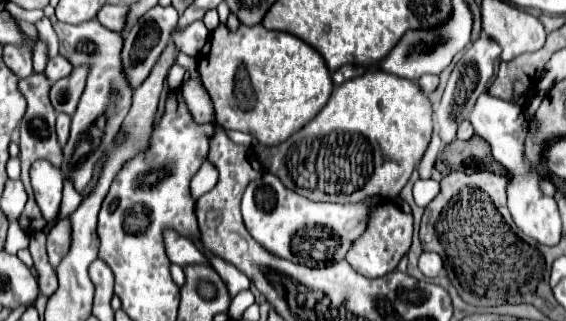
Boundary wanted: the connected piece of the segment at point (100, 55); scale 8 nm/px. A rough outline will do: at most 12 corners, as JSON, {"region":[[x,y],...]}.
{"region":[[97,20],[55,22],[59,54],[91,66],[63,146],[83,192],[121,128],[133,90],[123,38]]}

